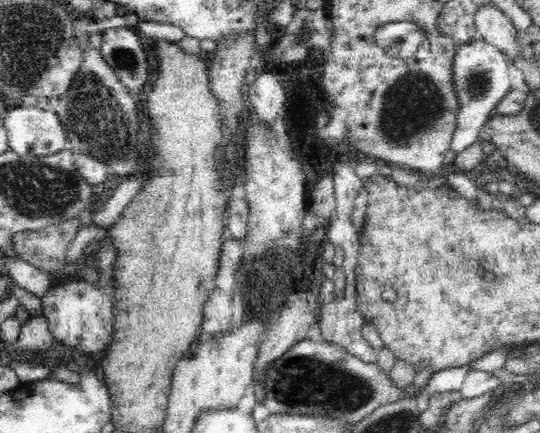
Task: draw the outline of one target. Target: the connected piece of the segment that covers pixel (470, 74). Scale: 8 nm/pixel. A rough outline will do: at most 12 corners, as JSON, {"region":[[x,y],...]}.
{"region":[[480,37],[458,46],[451,150],[463,152],[510,89],[508,59]]}

